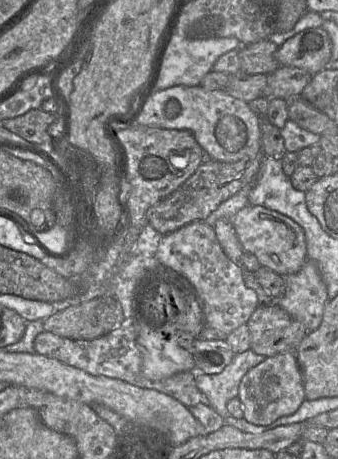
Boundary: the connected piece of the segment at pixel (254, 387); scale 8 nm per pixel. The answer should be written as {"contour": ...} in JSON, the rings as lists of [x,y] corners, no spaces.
{"contour":[[[295,350],[266,357],[249,369],[239,383],[237,397],[243,407],[243,418],[254,425],[269,425],[296,412],[305,400],[305,392]]]}

